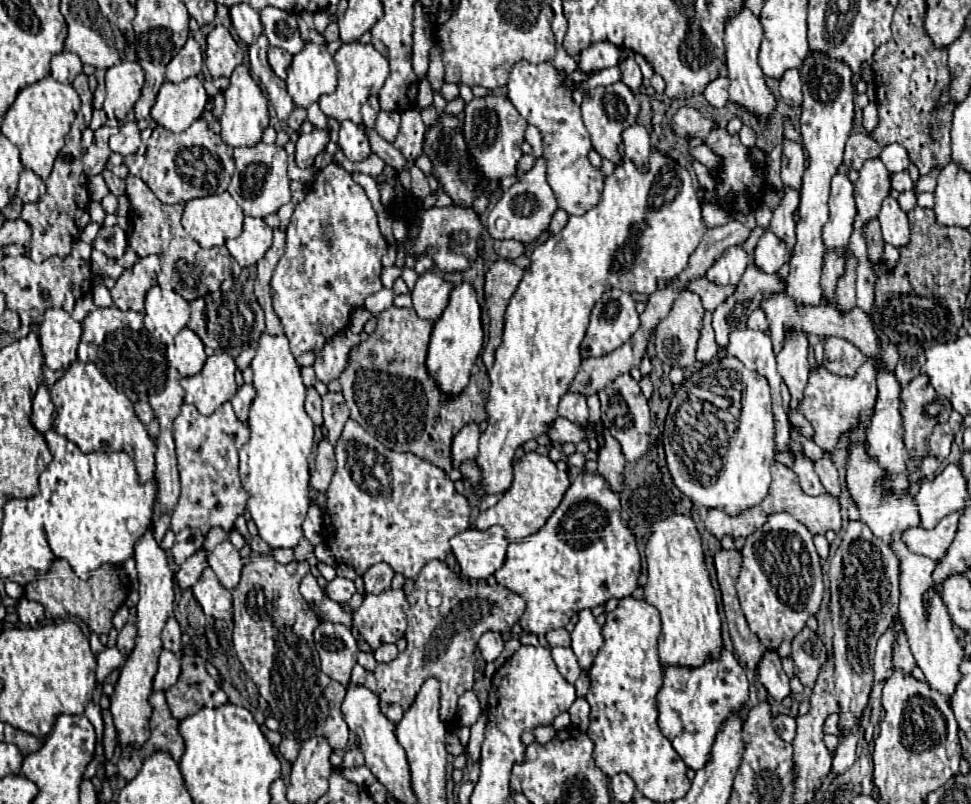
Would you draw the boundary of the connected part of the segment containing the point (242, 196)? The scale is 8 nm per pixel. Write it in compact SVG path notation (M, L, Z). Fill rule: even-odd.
M258 142L256 146L234 148L236 172L228 186L230 196L238 202L246 216L268 216L278 212L282 204L290 200L290 178L286 174L286 150L276 144Z

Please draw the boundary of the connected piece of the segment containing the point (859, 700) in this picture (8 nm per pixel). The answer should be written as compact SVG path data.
M850 522L836 554L830 560L830 608L832 608L832 626L834 626L834 680L836 696L840 704L840 732L848 732L856 716L868 706L868 696L872 690L872 658L878 638L888 630L892 618L898 614L898 558L892 548L882 544L862 522Z

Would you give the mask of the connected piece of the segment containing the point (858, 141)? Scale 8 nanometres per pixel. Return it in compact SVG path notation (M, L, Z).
M852 134L846 142L846 150L844 150L844 164L850 170L860 172L866 160L878 158L882 152L882 148L876 144L876 140L868 134Z

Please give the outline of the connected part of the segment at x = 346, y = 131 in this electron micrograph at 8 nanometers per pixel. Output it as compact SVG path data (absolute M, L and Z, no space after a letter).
M344 120L340 124L338 146L342 148L342 152L346 154L346 158L352 160L352 162L364 160L364 158L368 158L372 154L370 140L368 140L368 134L366 134L364 126L354 124L352 120Z

